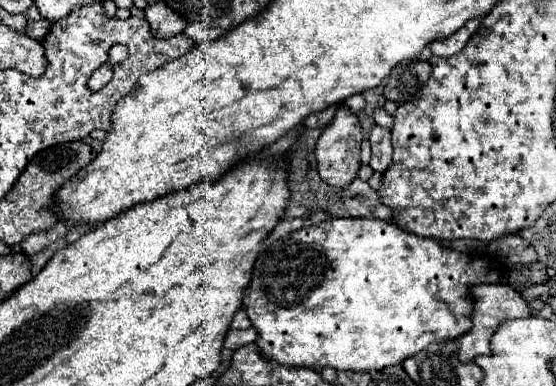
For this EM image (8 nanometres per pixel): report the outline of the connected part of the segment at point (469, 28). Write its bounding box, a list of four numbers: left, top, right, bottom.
[429,19,481,57]

